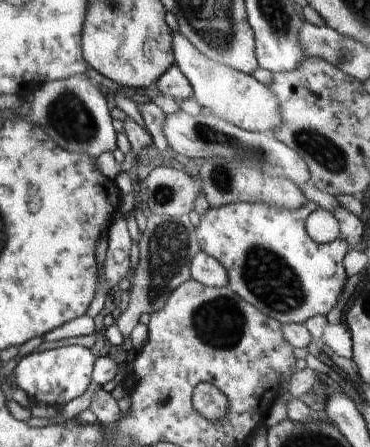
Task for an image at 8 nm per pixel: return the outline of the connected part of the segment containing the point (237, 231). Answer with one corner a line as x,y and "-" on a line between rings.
309,199
303,208
293,212
269,204
246,202
219,206
219,208
210,206
209,210
199,218
199,225
195,229
200,250
221,262
221,266
227,270
231,290
245,302
281,324
304,324
309,317
326,315
337,304
341,288
346,285
346,279
349,278
343,268
343,258
350,249
349,244
341,238
317,244
311,240
311,236
305,230
307,217
319,207

